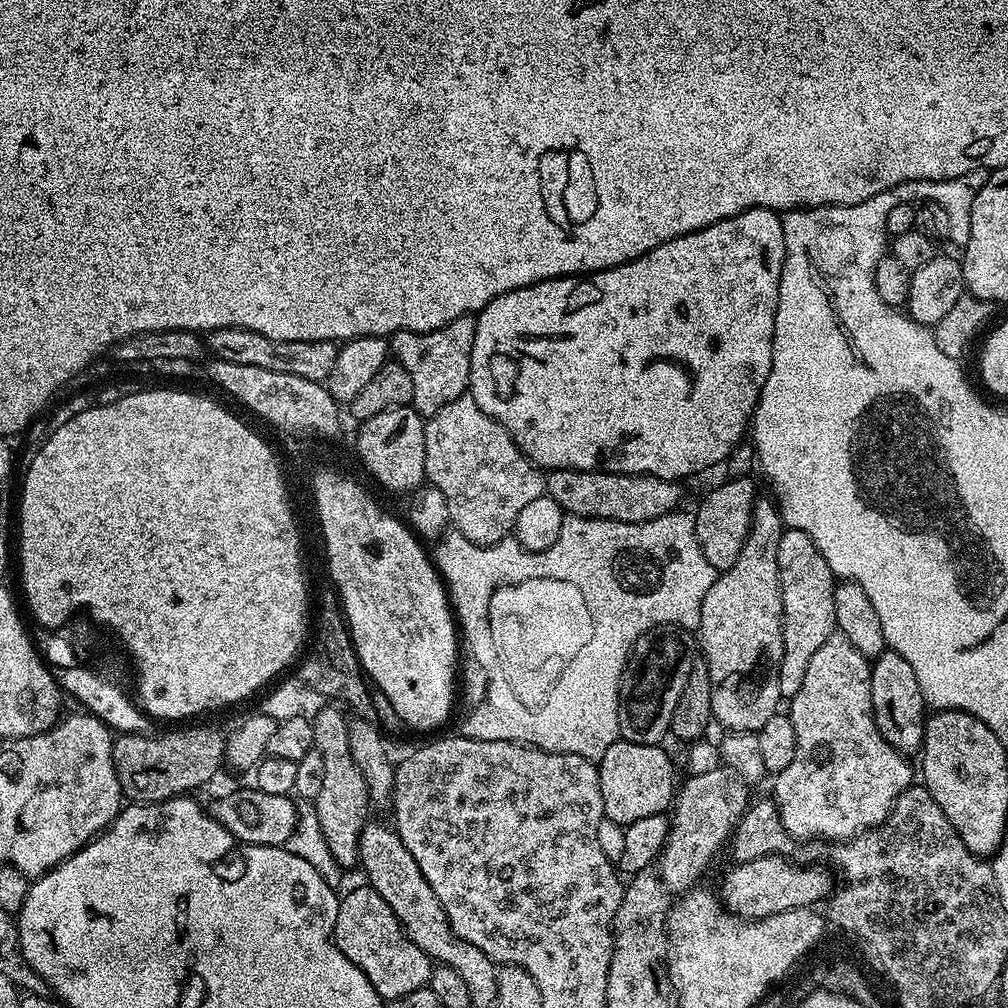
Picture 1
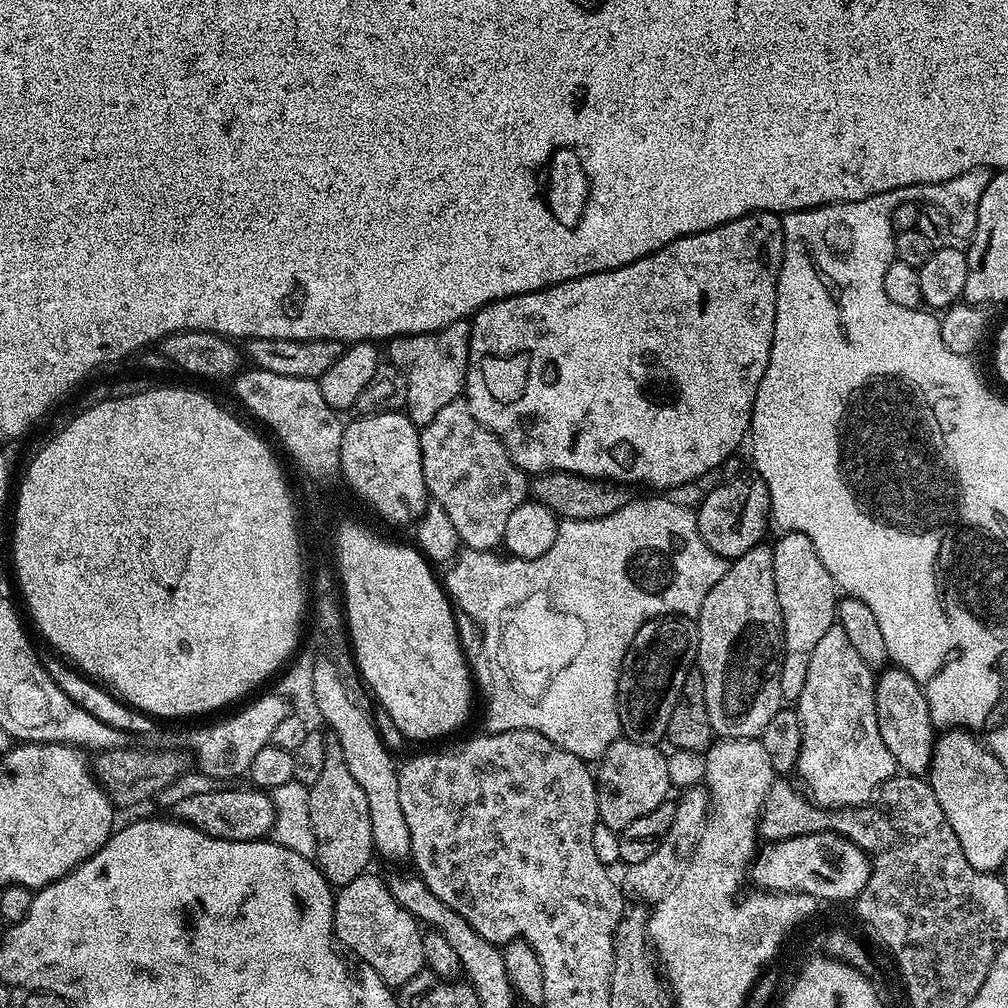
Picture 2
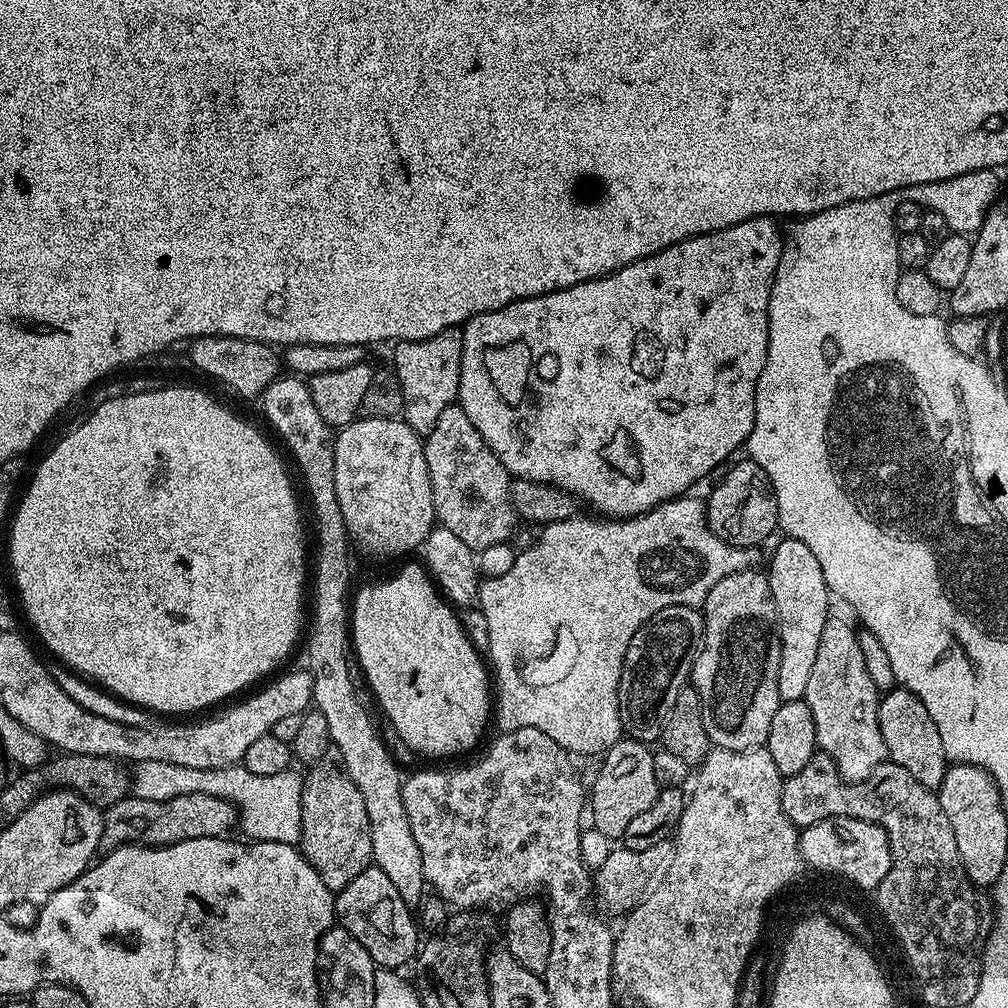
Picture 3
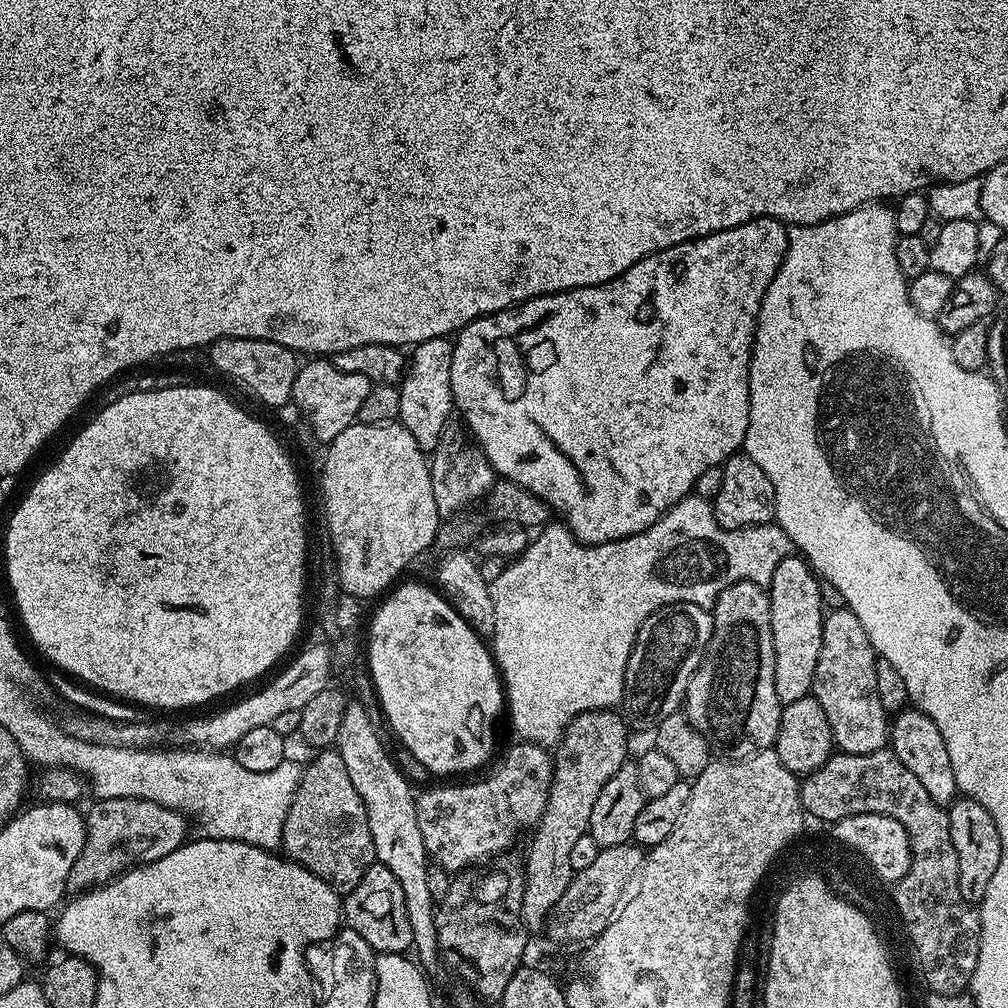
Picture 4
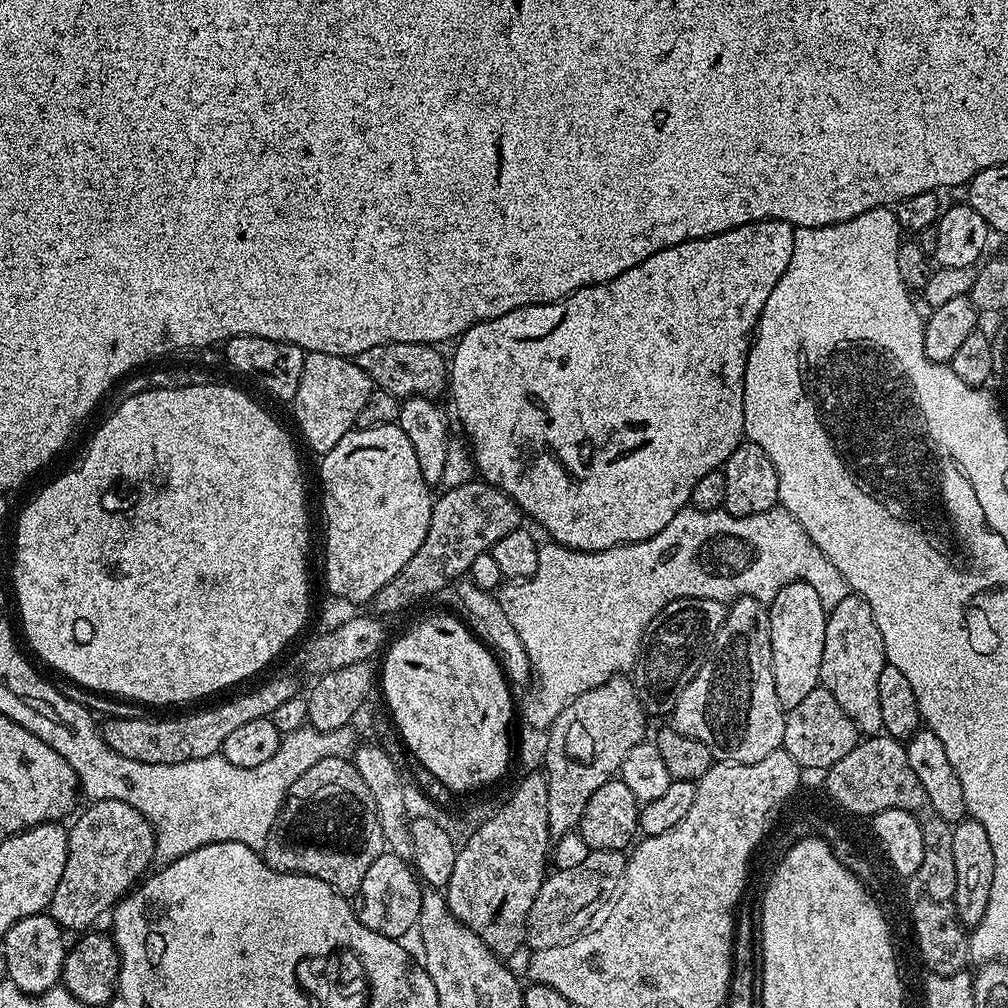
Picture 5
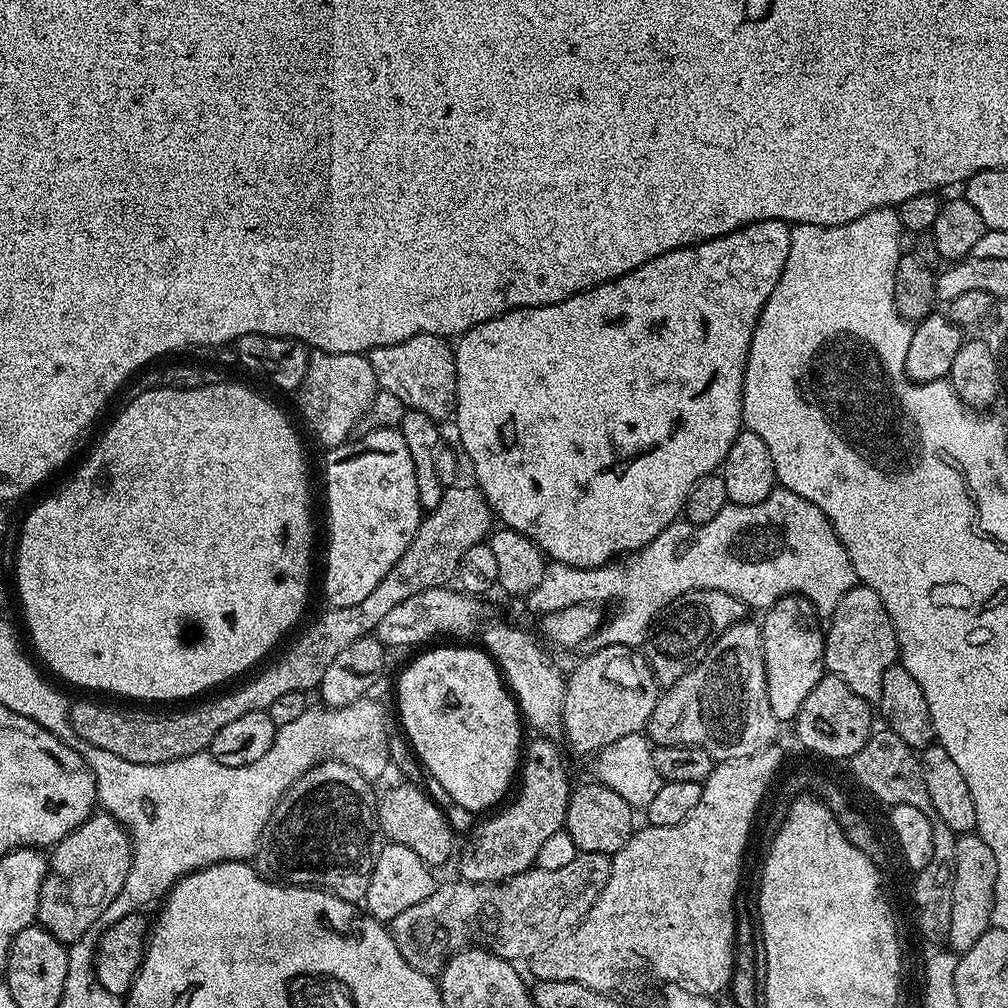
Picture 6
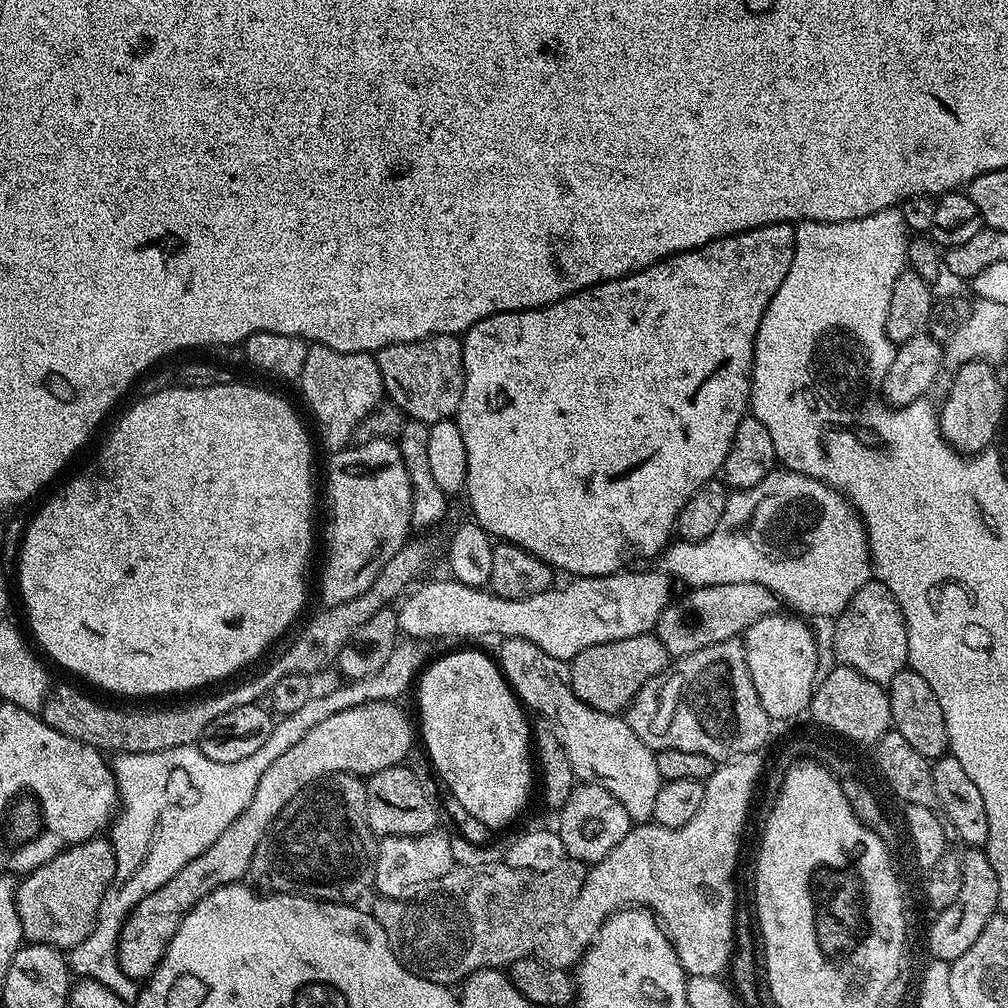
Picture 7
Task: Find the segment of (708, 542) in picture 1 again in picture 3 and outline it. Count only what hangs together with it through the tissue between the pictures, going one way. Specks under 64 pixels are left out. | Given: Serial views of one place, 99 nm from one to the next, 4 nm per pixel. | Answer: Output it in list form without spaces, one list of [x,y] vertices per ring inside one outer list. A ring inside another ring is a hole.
[[[751,458],[743,459],[737,459],[737,464],[727,469],[725,476],[714,484],[713,492],[706,496],[708,528],[732,548],[756,548],[772,531],[777,531],[780,515],[766,470]]]

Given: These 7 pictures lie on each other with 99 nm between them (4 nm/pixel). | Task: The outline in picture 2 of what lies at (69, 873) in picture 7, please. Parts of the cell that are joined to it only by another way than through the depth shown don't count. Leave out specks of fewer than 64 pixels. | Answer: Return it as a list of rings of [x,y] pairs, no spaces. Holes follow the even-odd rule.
[[[213,786],[209,792],[187,796],[175,801],[175,819],[194,826],[207,836],[219,840],[263,840],[269,835],[276,821],[276,808],[271,795],[255,787],[228,788],[232,786]]]

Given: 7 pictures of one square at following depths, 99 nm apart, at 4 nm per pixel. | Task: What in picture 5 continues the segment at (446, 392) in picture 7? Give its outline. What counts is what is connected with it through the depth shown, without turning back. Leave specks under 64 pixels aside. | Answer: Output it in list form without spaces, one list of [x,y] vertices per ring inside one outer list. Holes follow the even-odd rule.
[[[379,344],[370,350],[362,350],[362,354],[354,357],[356,365],[372,379],[375,387],[386,390],[390,394],[407,398],[409,396],[439,397],[439,392],[449,387],[450,364],[440,353],[439,347],[431,344]]]

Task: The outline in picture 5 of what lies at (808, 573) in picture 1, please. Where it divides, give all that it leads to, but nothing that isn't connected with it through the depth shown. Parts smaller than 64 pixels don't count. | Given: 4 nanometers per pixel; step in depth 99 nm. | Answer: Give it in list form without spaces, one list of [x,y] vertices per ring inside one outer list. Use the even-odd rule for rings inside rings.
[[[795,580],[774,594],[768,605],[768,617],[774,690],[778,690],[780,707],[787,710],[798,706],[798,702],[802,702],[802,698],[806,698],[806,694],[810,694],[810,690],[820,684],[820,663],[822,646],[826,642],[828,612],[822,606],[814,586]]]

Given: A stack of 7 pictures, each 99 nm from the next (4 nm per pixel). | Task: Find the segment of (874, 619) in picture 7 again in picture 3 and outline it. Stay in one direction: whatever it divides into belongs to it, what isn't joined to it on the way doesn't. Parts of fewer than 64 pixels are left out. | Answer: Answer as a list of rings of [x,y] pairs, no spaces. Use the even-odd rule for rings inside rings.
[[[829,618],[826,626],[822,626],[818,654],[814,657],[814,671],[810,673],[810,683],[806,686],[803,699],[810,706],[810,714],[814,714],[817,749],[825,752],[835,762],[841,776],[850,784],[870,778],[872,771],[888,760],[886,742],[878,726],[880,698],[881,693],[877,692],[874,682],[870,682],[870,674],[866,674],[866,662],[862,659],[862,646],[857,629],[852,629],[844,620]]]

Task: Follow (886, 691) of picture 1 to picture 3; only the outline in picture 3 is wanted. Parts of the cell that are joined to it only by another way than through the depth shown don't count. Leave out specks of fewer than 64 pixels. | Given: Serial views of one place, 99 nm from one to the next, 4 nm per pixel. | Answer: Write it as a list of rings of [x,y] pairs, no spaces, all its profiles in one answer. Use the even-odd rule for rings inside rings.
[[[895,687],[885,692],[880,698],[878,710],[878,726],[882,730],[882,738],[886,742],[888,760],[902,766],[913,778],[918,778],[922,786],[939,789],[942,778],[947,774],[950,761],[942,750],[942,738],[938,738],[938,726],[934,726],[934,718],[922,706],[920,699],[908,688]]]

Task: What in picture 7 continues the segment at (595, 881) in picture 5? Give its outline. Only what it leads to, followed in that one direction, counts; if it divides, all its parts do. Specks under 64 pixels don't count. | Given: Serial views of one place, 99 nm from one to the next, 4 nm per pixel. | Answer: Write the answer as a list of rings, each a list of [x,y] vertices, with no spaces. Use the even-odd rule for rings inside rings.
[[[566,858],[562,862],[558,862],[558,866],[554,866],[554,870],[518,870],[514,866],[497,862],[497,864],[488,864],[483,868],[480,864],[468,864],[465,868],[454,866],[446,874],[442,874],[442,878],[431,880],[429,884],[425,884],[415,889],[414,894],[409,895],[403,900],[389,900],[387,898],[376,898],[376,901],[370,905],[372,916],[382,926],[382,930],[386,930],[386,938],[392,946],[392,951],[397,957],[417,977],[434,982],[438,986],[456,986],[465,980],[470,974],[474,974],[483,968],[499,968],[507,969],[508,965],[518,962],[524,956],[533,955],[538,937],[543,933],[544,929],[550,924],[557,923],[567,913],[568,907],[574,902],[574,898],[578,894],[578,890],[582,890],[582,882],[586,882],[588,877],[589,865],[584,864],[580,860]]]

